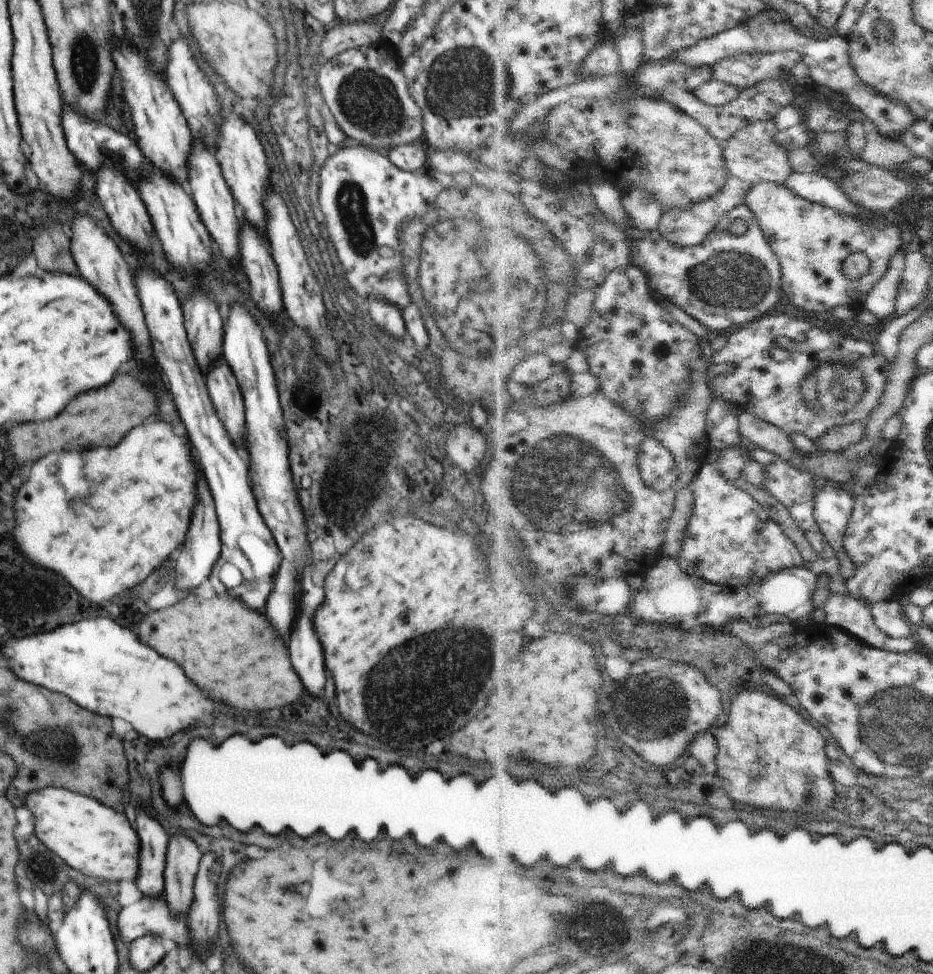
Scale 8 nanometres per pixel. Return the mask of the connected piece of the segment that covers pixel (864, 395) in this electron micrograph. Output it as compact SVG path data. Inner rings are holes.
M768 315L751 325L741 327L731 335L726 346L716 353L715 359L717 363L730 362L735 367L733 372L724 376L710 377L715 398L725 398L741 411L753 412L790 436L799 432L815 441L834 427L868 420L881 403L886 392L888 375L893 367L879 343L871 344L850 336L843 337L840 332L828 332L812 326L806 320L786 315Z

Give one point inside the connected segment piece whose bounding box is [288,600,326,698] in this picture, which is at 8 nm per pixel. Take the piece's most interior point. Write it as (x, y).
(305, 651)

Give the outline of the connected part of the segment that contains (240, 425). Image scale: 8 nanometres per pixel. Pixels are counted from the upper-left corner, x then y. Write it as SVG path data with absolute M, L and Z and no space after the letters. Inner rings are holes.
M220 360L212 366L210 374L206 376L206 384L210 400L214 402L216 408L216 416L222 420L228 436L238 448L242 444L246 426L244 426L244 400L237 379L234 378L224 360Z

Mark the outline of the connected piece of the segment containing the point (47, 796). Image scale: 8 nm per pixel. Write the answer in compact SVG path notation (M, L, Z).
M64 787L29 792L24 806L34 815L35 835L76 872L117 883L136 878L140 839L124 813Z

